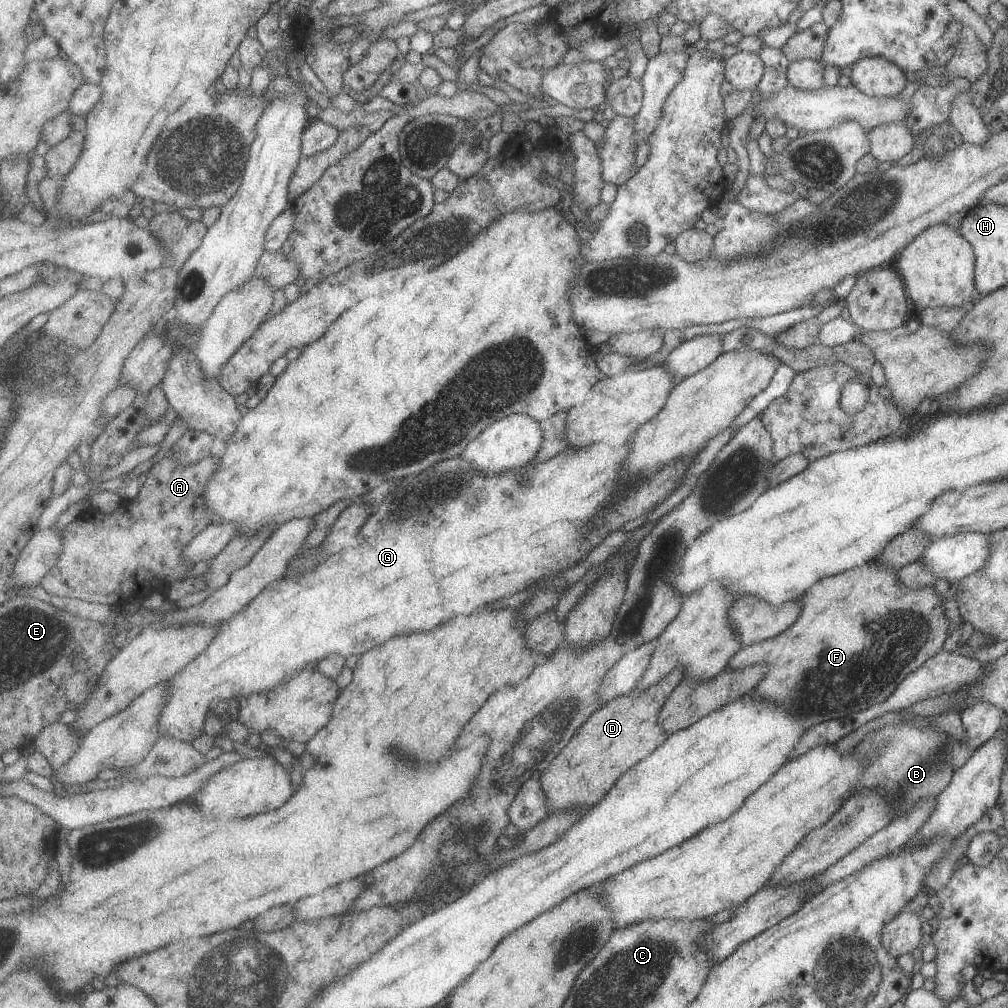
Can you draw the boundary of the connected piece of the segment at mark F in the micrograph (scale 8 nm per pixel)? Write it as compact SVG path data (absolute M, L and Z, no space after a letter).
M876 559L822 578L800 596L801 612L789 628L773 638L741 647L729 658L726 668L737 670L753 664L767 664L765 676L752 688L750 696L757 702L777 704L789 712L801 714L809 726L848 717L883 702L908 674L942 650L948 636L949 621L943 610L945 598L937 595L932 585L923 588L901 586L897 582L897 569L887 568Z

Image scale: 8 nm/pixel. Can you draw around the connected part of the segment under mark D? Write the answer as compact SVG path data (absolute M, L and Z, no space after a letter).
M675 666L646 690L615 696L580 724L577 734L540 778L552 811L592 807L608 794L625 771L667 740L667 732L657 726L657 714L684 676L685 668Z

